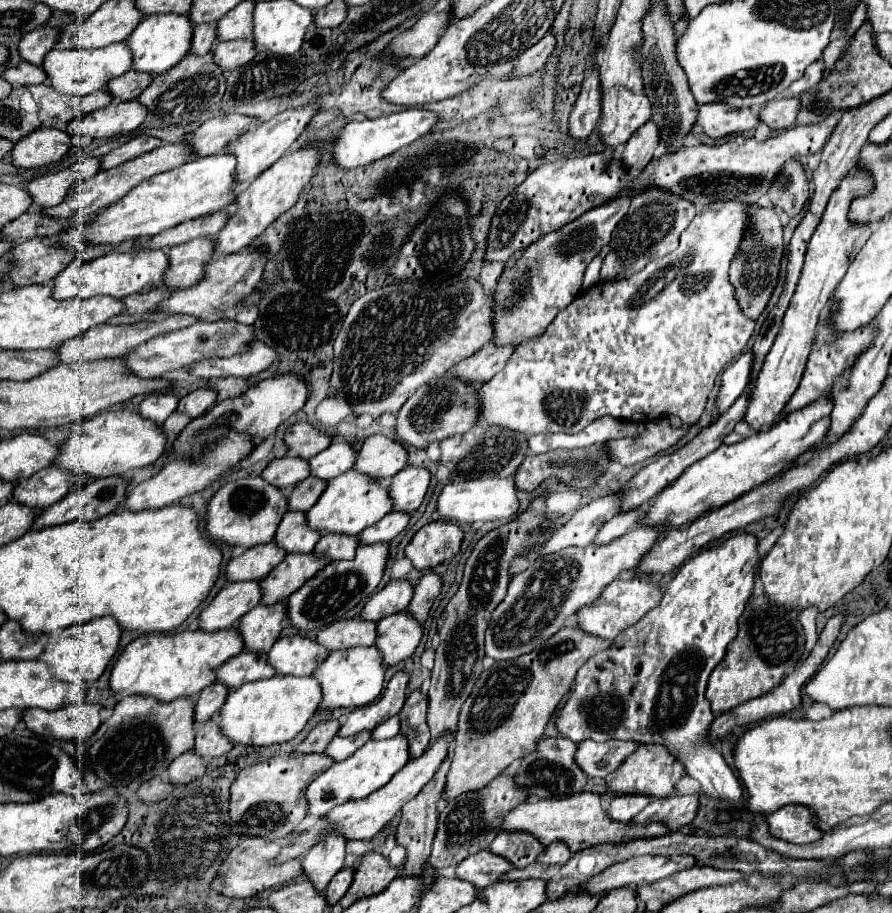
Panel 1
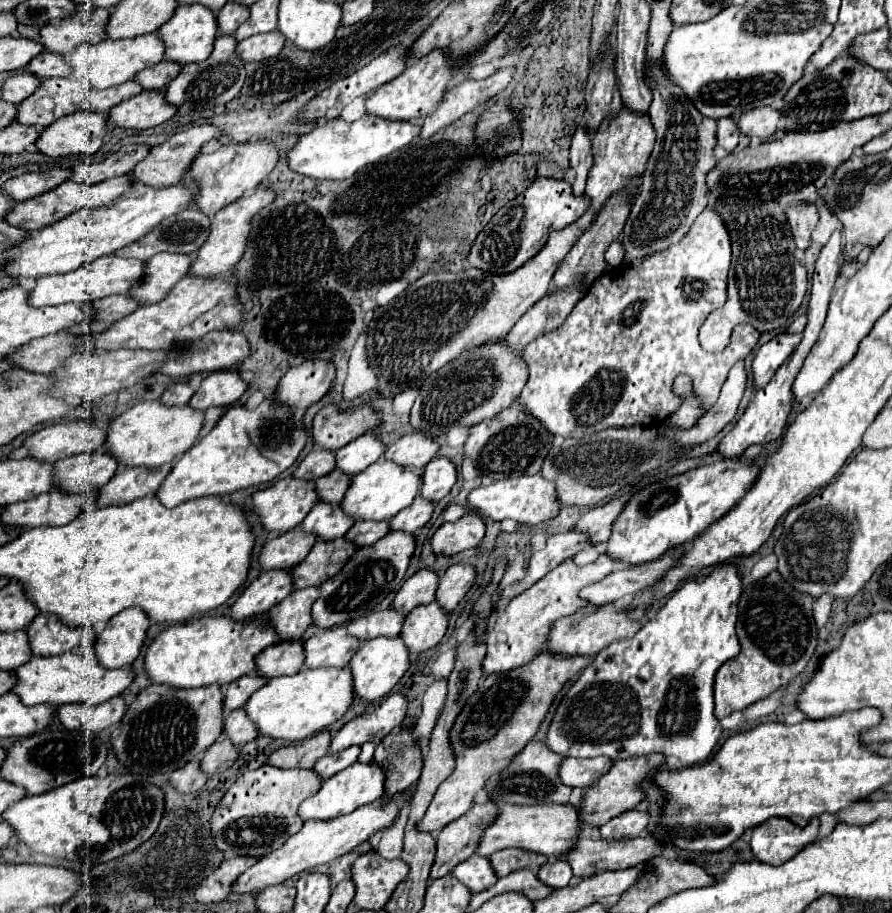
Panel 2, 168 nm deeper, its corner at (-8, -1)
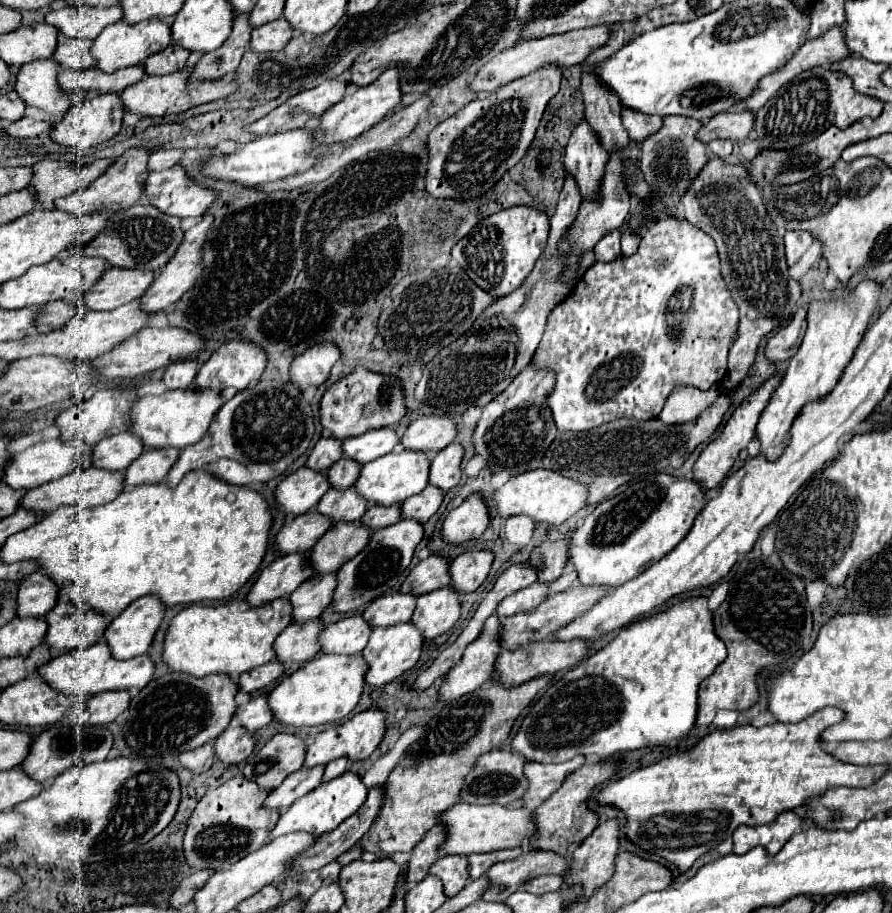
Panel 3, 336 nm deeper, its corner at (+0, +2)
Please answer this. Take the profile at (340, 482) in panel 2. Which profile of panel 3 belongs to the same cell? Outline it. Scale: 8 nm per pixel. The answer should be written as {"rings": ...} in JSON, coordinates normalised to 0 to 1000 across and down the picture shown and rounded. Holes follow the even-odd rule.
{"rings":[[[380,503],[371,514],[369,514],[369,527],[371,527],[371,533],[380,533],[380,536],[389,536],[393,533],[400,522],[402,522],[402,516],[405,516],[405,509],[396,503]]]}

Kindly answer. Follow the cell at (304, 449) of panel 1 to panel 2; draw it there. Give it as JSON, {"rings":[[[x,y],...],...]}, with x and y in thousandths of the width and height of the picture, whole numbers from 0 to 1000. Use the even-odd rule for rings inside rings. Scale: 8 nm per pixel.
{"rings":[[[364,445],[351,460],[351,484],[362,493],[378,495],[400,478],[414,473],[425,464],[423,453],[414,445],[402,445],[391,451],[382,451],[376,445]]]}

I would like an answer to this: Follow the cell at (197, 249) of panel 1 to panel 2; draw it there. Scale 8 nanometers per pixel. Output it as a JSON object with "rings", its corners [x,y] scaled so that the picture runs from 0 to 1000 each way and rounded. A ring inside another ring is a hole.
{"rings":[[[178,276],[174,278],[167,289],[167,302],[154,309],[145,324],[154,326],[158,333],[172,333],[183,329],[192,315],[212,298],[216,287],[216,278],[194,278],[194,276]]]}

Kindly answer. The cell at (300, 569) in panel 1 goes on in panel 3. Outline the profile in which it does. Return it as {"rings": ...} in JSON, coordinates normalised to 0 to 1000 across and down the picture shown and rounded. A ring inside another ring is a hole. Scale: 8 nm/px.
{"rings":[[[382,571],[364,584],[346,604],[346,612],[355,628],[376,628],[385,617],[409,601],[416,590],[416,579],[407,571]]]}

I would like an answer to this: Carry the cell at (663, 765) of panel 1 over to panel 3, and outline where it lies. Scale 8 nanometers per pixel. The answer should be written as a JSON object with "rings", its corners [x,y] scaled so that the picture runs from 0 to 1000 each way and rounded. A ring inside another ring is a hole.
{"rings":[[[680,834],[680,836],[656,836],[654,840],[645,842],[633,851],[629,862],[598,888],[598,899],[600,899],[600,912],[593,917],[593,928],[595,930],[611,930],[620,932],[624,936],[633,936],[640,926],[654,923],[663,910],[669,906],[669,895],[656,884],[656,877],[660,869],[674,860],[678,853],[683,853],[692,842],[692,836]]]}

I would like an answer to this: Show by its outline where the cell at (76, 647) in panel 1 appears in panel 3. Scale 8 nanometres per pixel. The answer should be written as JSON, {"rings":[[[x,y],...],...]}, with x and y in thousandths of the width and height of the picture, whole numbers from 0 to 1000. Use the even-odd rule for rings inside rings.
{"rings":[[[163,652],[149,658],[140,671],[122,682],[118,702],[127,720],[147,722],[165,715],[172,704],[174,691],[183,680],[183,658],[174,652]]]}

